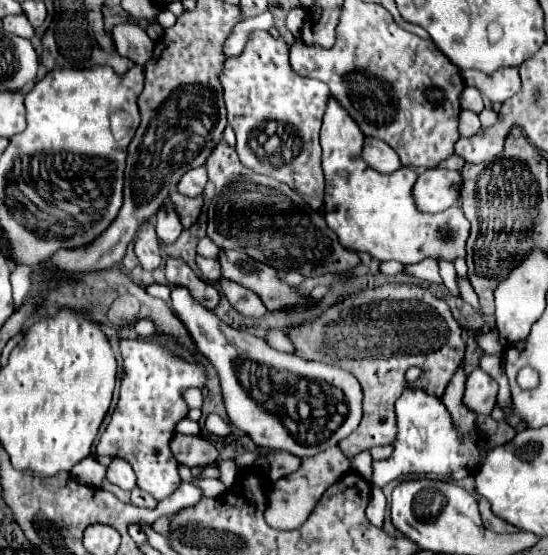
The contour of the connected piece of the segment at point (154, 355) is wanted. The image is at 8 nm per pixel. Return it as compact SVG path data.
M123 338L119 342L119 350L123 358L119 402L113 410L107 430L97 444L97 454L109 454L113 458L119 456L123 460L127 458L137 476L137 486L161 502L181 484L177 474L177 460L169 450L169 438L175 432L175 424L185 418L189 410L181 398L181 388L203 386L205 368L201 364L183 362L151 342Z

